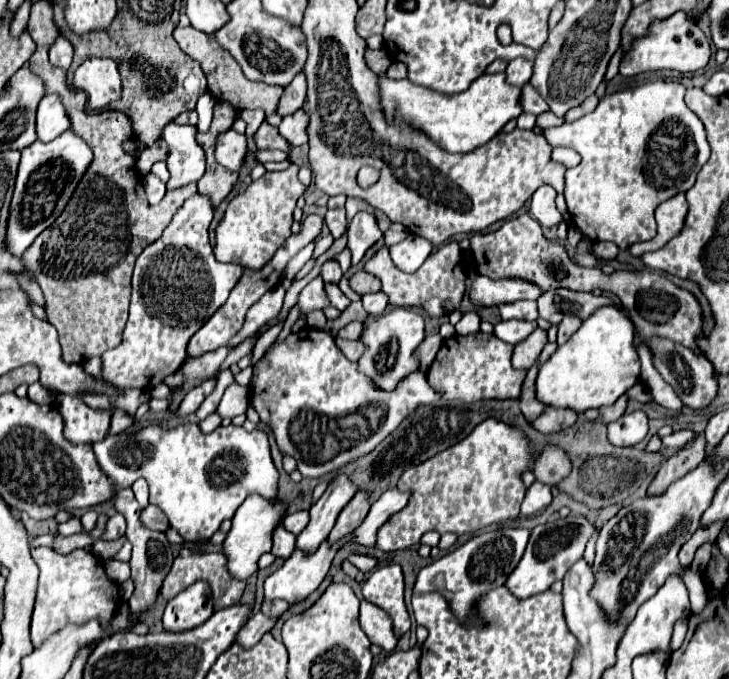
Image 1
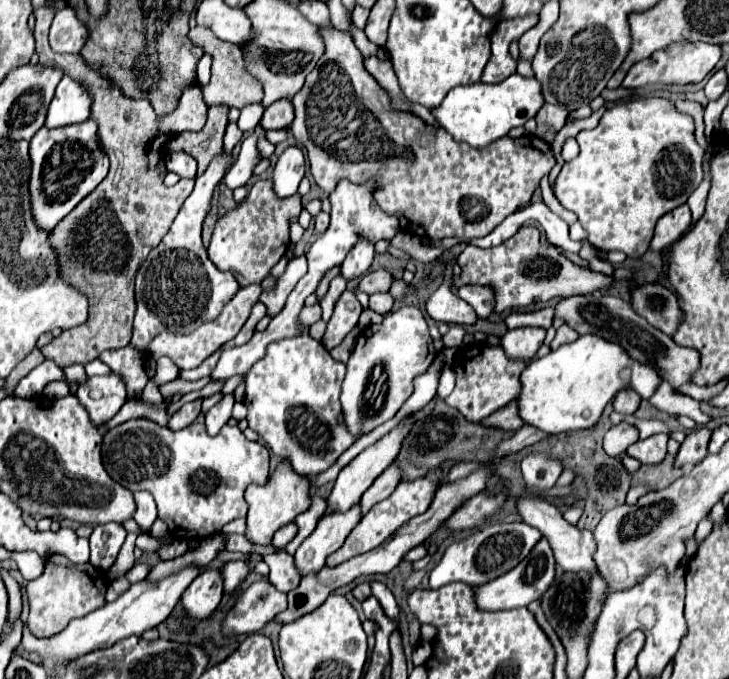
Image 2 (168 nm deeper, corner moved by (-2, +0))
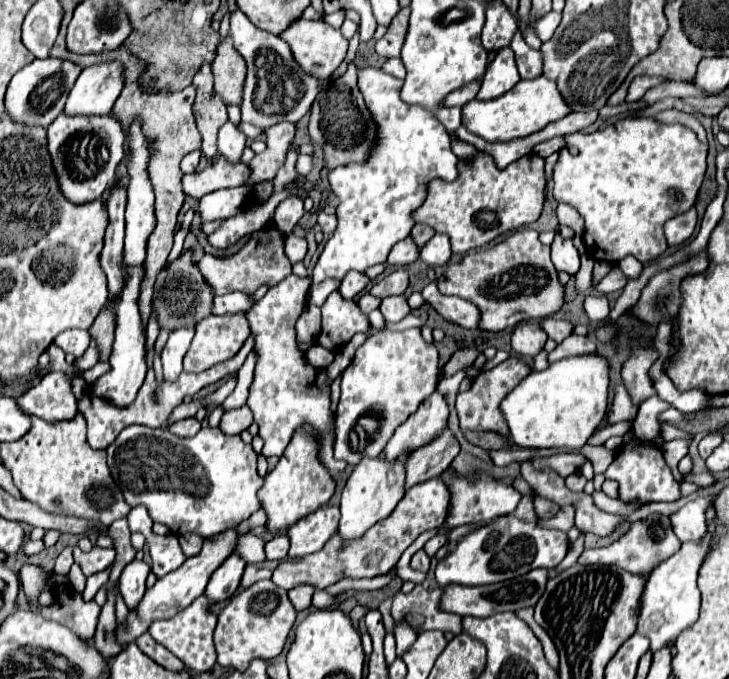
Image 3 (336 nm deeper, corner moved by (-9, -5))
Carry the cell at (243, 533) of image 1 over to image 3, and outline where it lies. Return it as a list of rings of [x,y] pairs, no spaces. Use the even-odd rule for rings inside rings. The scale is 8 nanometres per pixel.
[[[298,430],[284,450],[280,462],[272,472],[266,474],[264,486],[258,490],[258,498],[268,516],[266,528],[272,532],[280,532],[312,514],[320,506],[324,506],[334,494],[334,480],[328,470],[318,462],[318,444],[314,442],[314,434],[310,430]]]

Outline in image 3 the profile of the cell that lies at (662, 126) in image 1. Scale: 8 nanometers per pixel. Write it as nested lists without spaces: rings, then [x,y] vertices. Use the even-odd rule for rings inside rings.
[[[630,116],[592,134],[574,134],[566,140],[580,152],[572,156],[566,148],[560,150],[560,160],[554,170],[554,200],[558,204],[570,204],[582,214],[586,222],[584,242],[588,254],[608,262],[618,262],[628,254],[640,262],[652,262],[662,256],[668,248],[662,226],[668,218],[684,214],[694,206],[706,174],[708,146],[682,124],[660,124],[656,118],[646,116]]]

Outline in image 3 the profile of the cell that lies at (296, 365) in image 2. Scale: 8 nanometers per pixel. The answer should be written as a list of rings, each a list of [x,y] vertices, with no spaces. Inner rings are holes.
[[[286,276],[282,282],[272,286],[264,298],[260,298],[248,312],[246,318],[250,322],[252,334],[256,336],[258,362],[254,370],[254,382],[250,386],[248,406],[254,414],[254,422],[258,424],[258,434],[264,440],[264,456],[282,456],[294,432],[302,426],[312,426],[314,436],[320,444],[318,458],[326,466],[326,470],[334,476],[344,470],[346,462],[334,460],[332,444],[334,444],[334,414],[330,400],[330,384],[320,382],[322,370],[312,366],[306,354],[300,350],[294,336],[294,322],[298,314],[306,308],[306,294],[310,288],[310,276]]]

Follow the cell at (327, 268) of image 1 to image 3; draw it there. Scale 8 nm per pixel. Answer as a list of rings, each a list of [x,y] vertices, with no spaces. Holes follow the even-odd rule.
[[[334,290],[322,306],[322,332],[316,342],[336,352],[354,334],[368,332],[368,328],[370,320],[368,316],[362,316],[356,302],[342,298],[342,294]]]

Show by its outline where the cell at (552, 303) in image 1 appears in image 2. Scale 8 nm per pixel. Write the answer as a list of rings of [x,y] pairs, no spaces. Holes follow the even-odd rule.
[[[577,295],[577,297],[567,297],[561,299],[555,307],[555,315],[563,317],[567,325],[571,325],[579,335],[593,333],[597,337],[603,337],[605,341],[621,345],[631,359],[637,359],[641,363],[649,363],[655,369],[659,369],[659,375],[663,381],[669,381],[675,389],[683,383],[691,383],[691,375],[699,367],[699,353],[695,349],[687,349],[677,345],[669,335],[661,333],[659,329],[651,327],[643,317],[639,317],[631,303],[613,297],[613,295],[603,295],[603,297],[593,297],[593,295]]]

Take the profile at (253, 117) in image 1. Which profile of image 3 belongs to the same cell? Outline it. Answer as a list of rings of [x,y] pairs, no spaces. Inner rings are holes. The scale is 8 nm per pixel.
[[[298,18],[280,36],[288,42],[288,46],[292,50],[292,56],[298,62],[298,66],[306,74],[310,74],[314,78],[328,78],[342,64],[342,60],[346,58],[348,40],[342,36],[340,30],[332,28],[324,20],[304,20],[304,18]]]

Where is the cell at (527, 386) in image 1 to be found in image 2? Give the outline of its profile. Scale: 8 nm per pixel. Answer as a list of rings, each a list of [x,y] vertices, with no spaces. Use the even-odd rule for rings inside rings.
[[[511,401],[503,409],[491,413],[491,417],[483,419],[481,425],[483,427],[489,427],[489,429],[501,429],[501,431],[519,431],[523,427],[523,421],[519,421],[517,403]]]

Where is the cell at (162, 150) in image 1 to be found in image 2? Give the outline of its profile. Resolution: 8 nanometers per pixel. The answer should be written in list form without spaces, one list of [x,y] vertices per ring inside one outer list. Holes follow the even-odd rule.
[[[223,105],[209,107],[205,127],[197,133],[189,131],[189,133],[177,135],[173,141],[169,141],[167,151],[169,153],[171,151],[185,151],[191,157],[195,157],[199,163],[199,175],[201,175],[207,169],[207,165],[211,163],[211,159],[219,153],[219,149],[223,149],[227,111],[229,111],[229,107],[223,107]]]

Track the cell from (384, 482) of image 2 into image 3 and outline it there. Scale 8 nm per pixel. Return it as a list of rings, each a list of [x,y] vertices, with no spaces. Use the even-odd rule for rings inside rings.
[[[444,428],[442,434],[436,438],[436,442],[430,442],[430,444],[414,450],[406,458],[406,464],[404,464],[406,484],[404,484],[404,488],[408,490],[414,484],[436,478],[438,474],[442,474],[450,466],[450,462],[456,458],[458,452],[460,452],[458,440],[452,436],[452,432],[448,428]]]

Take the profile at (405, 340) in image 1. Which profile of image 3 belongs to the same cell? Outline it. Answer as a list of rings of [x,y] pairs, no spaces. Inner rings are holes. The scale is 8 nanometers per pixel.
[[[410,328],[402,332],[378,332],[370,336],[358,350],[350,366],[342,374],[342,396],[336,408],[336,444],[334,458],[346,460],[348,464],[358,464],[364,456],[374,458],[382,452],[386,442],[392,438],[394,430],[418,410],[420,402],[426,400],[438,384],[438,348],[424,342],[420,328]]]

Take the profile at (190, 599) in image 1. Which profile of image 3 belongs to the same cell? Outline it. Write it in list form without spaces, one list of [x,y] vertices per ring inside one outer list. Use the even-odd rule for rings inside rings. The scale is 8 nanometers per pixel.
[[[236,554],[228,556],[220,564],[220,568],[212,574],[212,578],[210,578],[210,582],[208,582],[206,590],[204,590],[204,596],[212,604],[228,600],[236,592],[236,588],[240,584],[240,576],[242,576],[244,566],[246,566],[246,562],[240,556],[236,556]]]

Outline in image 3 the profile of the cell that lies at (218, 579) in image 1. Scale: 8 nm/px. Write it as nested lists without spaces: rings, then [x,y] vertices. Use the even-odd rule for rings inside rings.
[[[248,564],[244,568],[244,574],[242,574],[242,582],[240,582],[240,588],[250,588],[252,584],[256,584],[258,580],[264,580],[264,578],[270,578],[270,570],[266,568],[258,568],[254,564]]]

